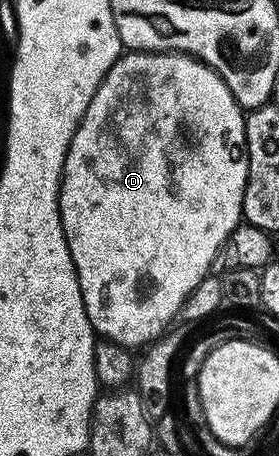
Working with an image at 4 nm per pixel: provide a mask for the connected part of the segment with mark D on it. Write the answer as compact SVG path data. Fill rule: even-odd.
M125 51L109 68L71 139L63 163L61 190L58 195L61 230L65 232L65 242L73 266L77 268L87 319L93 324L94 334L112 341L114 345L148 346L174 324L173 316L176 318L180 314L181 307L191 295L191 291L199 287L203 278L210 276L226 236L243 221L242 205L248 177L248 152L245 150L246 114L246 110L242 109L221 76L210 65L204 65L190 53Z

